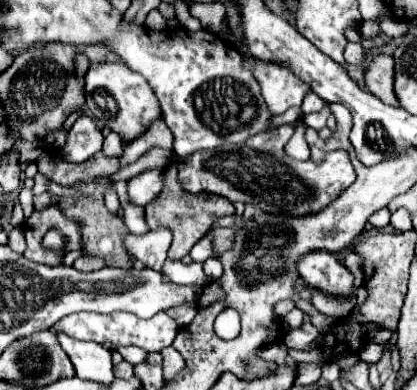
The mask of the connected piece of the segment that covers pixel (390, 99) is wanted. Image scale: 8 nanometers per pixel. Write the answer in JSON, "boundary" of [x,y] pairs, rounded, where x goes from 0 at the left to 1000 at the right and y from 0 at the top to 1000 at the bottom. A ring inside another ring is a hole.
{"boundary":[[[902,141],[878,172],[873,172],[873,208],[882,233],[902,244],[911,259],[930,269],[954,269],[950,244],[940,233],[945,213],[945,151],[930,141]]]}

